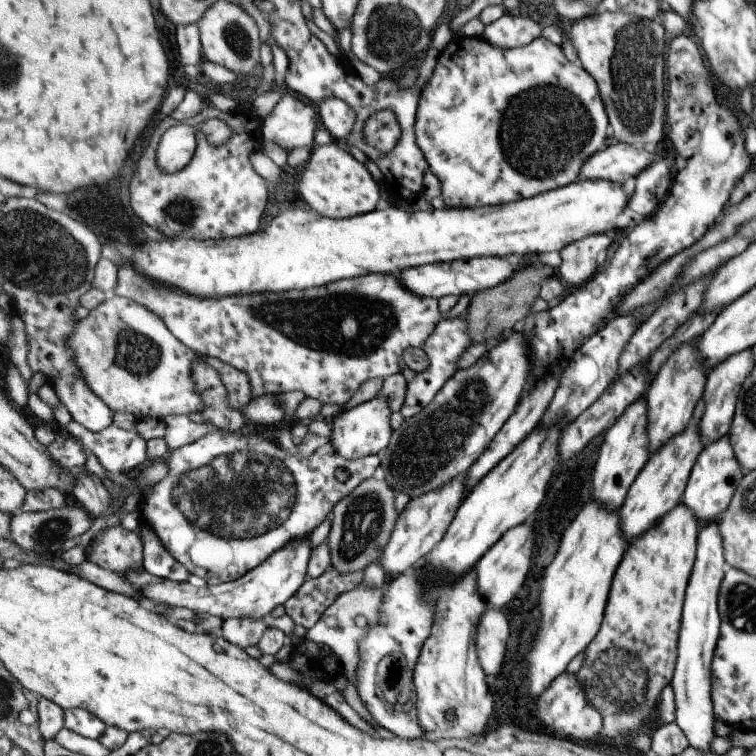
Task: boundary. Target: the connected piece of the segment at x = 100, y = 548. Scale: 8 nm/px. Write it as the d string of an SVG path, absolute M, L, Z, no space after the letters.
M120 524L98 531L85 553L88 561L119 574L145 569L142 535L137 530L125 530Z

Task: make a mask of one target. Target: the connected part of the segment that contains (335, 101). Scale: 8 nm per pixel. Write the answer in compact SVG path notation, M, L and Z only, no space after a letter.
M327 97L317 105L322 127L328 130L333 140L344 140L356 125L356 110L337 97Z

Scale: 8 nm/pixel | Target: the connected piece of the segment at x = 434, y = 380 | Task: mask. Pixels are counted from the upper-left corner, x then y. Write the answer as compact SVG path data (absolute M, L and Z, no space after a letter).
M463 314L456 319L445 319L440 322L440 325L437 325L423 348L428 352L430 358L429 368L425 372L418 373L411 382L408 382L406 401L401 410L405 418L415 417L416 414L432 404L437 393L444 388L445 383L459 370L460 358L473 344L468 332L467 314Z

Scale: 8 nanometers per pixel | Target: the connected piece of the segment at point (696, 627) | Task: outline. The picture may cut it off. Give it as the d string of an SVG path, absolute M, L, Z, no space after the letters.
M709 523L700 532L697 545L696 564L692 572L692 578L686 593L684 602L683 625L680 630L680 646L676 672L671 681L670 688L676 694L677 720L676 723L685 731L690 740L690 746L703 752L711 748L711 740L715 738L716 710L712 697L712 662L722 630L722 618L720 616L720 590L723 588L725 578L725 553L724 538L720 529L720 523Z

